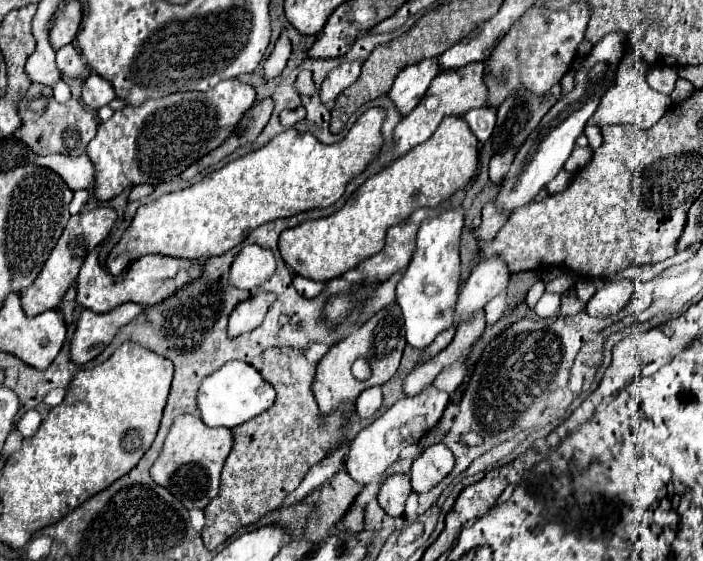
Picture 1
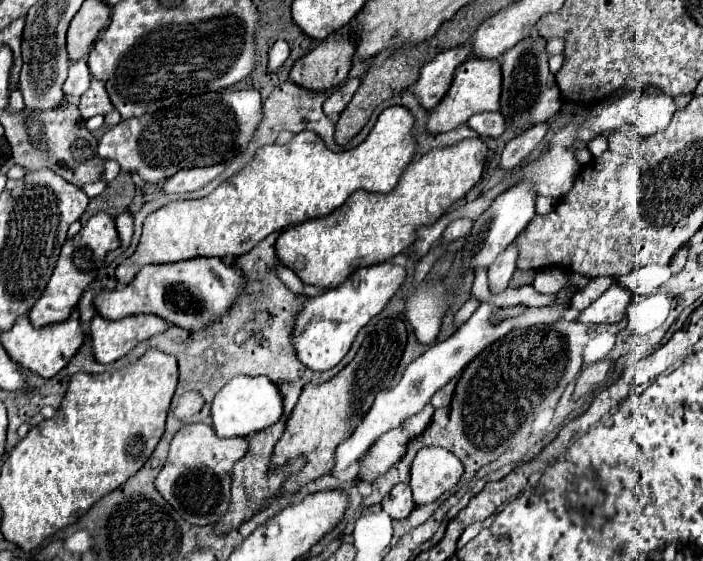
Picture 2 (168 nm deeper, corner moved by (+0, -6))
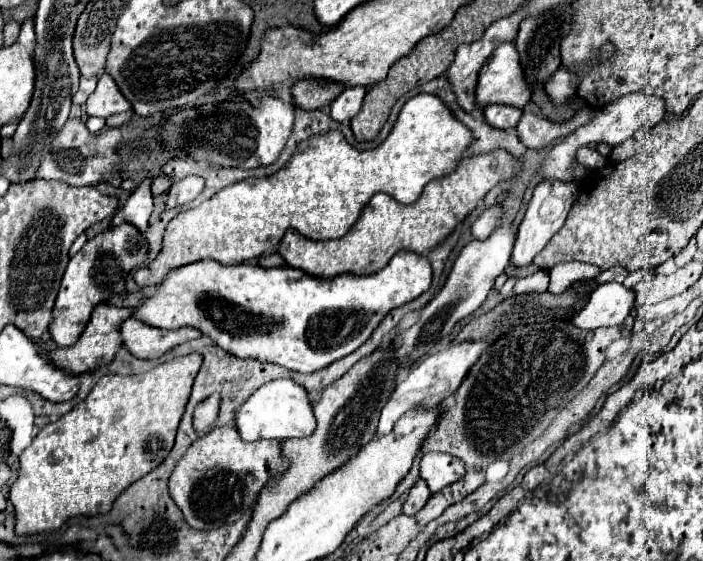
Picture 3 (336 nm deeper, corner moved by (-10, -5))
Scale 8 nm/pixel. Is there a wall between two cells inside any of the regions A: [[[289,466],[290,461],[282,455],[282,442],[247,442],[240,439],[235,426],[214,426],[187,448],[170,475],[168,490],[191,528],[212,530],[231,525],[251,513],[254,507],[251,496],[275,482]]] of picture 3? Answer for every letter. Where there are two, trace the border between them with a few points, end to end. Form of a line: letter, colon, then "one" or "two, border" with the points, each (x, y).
A: one

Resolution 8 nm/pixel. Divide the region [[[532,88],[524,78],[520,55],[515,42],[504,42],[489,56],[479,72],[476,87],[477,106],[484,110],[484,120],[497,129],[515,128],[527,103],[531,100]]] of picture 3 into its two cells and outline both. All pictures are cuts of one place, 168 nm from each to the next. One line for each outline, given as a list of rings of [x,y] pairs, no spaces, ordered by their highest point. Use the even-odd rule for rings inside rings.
[[[504,42],[489,56],[488,61],[479,72],[476,87],[476,103],[480,108],[494,104],[503,104],[524,110],[531,100],[532,88],[528,86],[528,81],[524,78],[524,71],[520,62],[520,55],[516,50],[515,42]]]
[[[494,104],[483,108],[484,120],[488,125],[497,129],[515,128],[521,117],[522,110],[518,107]]]

